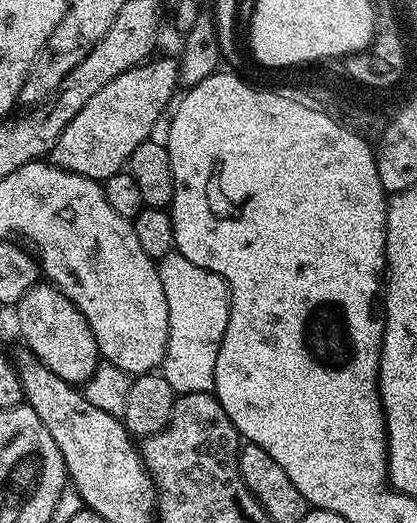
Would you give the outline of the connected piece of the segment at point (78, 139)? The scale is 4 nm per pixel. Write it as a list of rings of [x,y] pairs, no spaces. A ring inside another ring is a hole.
[[[173,57],[157,58],[141,66],[134,66],[131,70],[120,72],[116,80],[104,84],[104,88],[100,88],[100,92],[96,92],[96,96],[92,96],[92,100],[88,100],[88,104],[84,104],[84,108],[80,108],[76,116],[72,116],[72,124],[68,124],[64,132],[60,132],[60,140],[56,140],[56,144],[50,149],[49,161],[61,170],[95,180],[105,180],[113,174],[123,173],[132,152],[136,152],[140,144],[151,141],[153,134],[150,133],[153,132],[154,125],[161,120],[174,89],[179,89],[180,86],[177,61]]]

